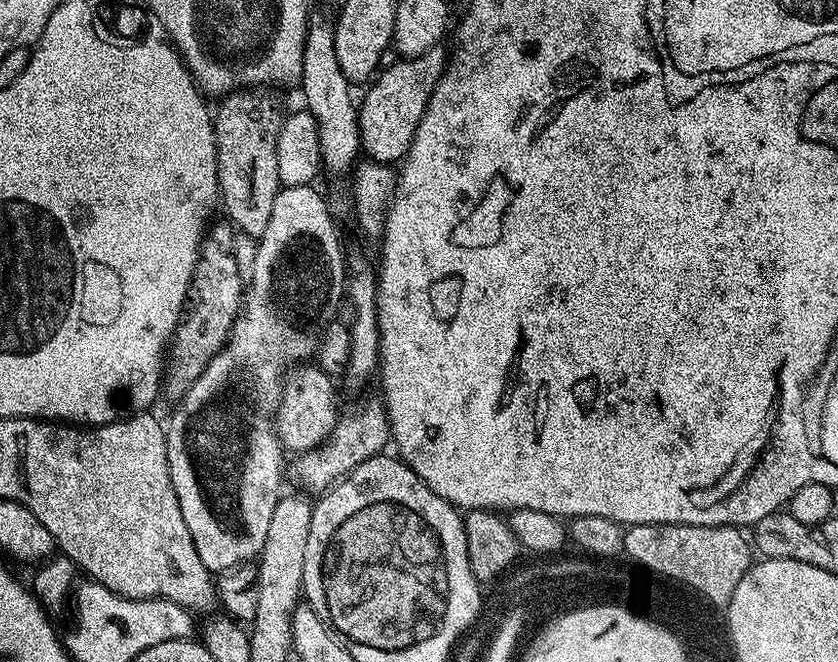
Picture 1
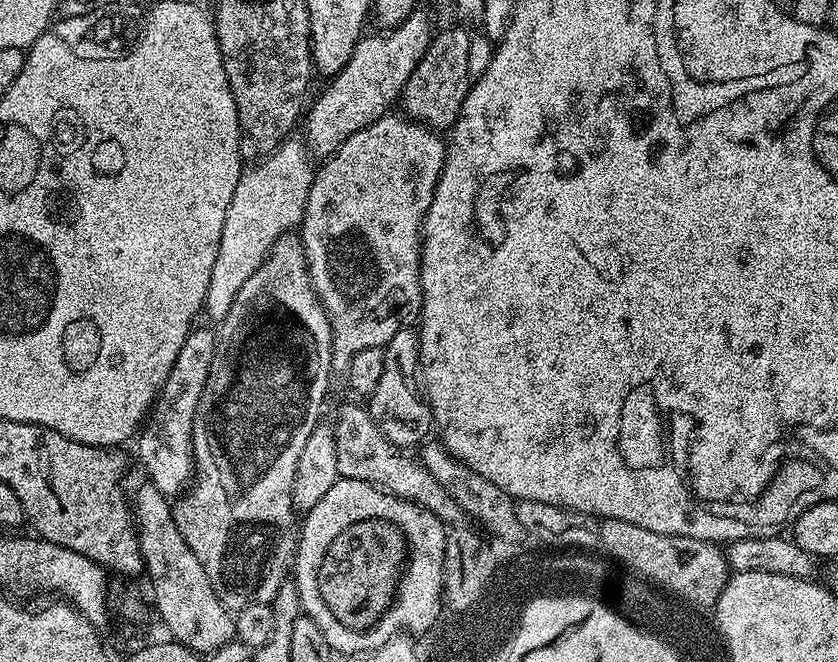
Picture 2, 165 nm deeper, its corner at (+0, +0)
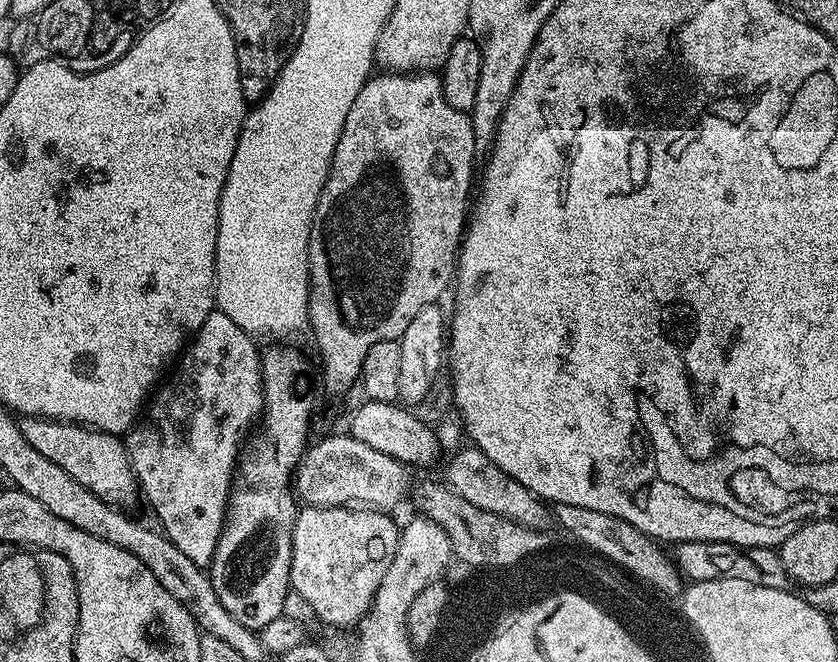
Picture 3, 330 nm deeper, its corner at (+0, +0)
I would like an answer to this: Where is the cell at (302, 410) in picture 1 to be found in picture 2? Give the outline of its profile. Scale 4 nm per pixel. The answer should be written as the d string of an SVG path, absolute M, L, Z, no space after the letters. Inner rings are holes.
M363 403L342 405L336 412L334 427L338 446L338 470L343 479L362 480L384 489L392 496L413 500L415 504L421 504L434 513L445 525L451 526L460 520L462 513L458 502L454 502L454 498L450 498L450 494L442 490L438 478L434 478L430 470L423 468L415 455L409 454L384 437L379 424L372 419Z

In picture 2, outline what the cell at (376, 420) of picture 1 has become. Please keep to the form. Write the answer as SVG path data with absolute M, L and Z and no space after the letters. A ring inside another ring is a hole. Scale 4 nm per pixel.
M406 326L398 330L398 334L390 338L390 342L384 345L383 350L384 373L378 381L378 386L374 386L372 395L367 397L366 407L387 440L394 442L399 448L412 450L412 447L415 449L425 439L423 436L428 431L431 433L434 428L432 410L422 395L422 380L418 375L421 366L420 338L417 329Z

